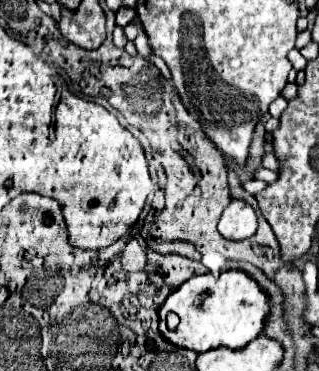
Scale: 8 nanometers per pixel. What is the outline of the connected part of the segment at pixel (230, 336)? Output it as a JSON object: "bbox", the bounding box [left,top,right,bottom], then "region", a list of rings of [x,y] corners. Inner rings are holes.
{"bbox":[160,270,270,352],"region":[[[226,270],[220,276],[202,274],[186,280],[176,288],[160,308],[160,334],[180,346],[194,352],[208,352],[212,348],[244,348],[254,338],[264,334],[266,320],[270,316],[270,294],[244,270]],[[174,312],[180,322],[174,330],[168,328],[166,316]]]}

